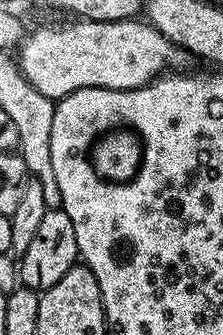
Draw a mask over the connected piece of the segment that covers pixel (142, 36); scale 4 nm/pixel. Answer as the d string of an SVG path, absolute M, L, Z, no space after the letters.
M126 18L120 22L88 22L86 20L67 20L64 26L43 26L40 30L35 30L26 35L23 41L17 47L17 61L21 72L29 80L29 84L33 84L33 88L37 88L37 92L41 92L41 96L52 100L58 100L69 96L73 92L77 92L81 88L109 88L110 90L132 90L133 88L141 88L148 86L149 83L154 82L156 78L168 73L179 72L184 69L183 66L189 61L187 51L183 50L173 40L169 40L162 34L156 26L152 26L146 20L136 20L135 18Z

